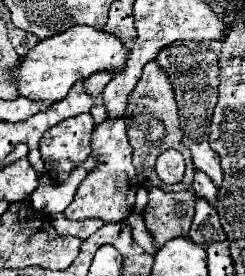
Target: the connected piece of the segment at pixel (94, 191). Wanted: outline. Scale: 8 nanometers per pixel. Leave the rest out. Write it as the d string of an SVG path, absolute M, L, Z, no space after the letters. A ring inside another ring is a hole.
M107 118L103 124L93 128L91 140L93 154L99 158L99 166L91 172L79 186L73 202L65 208L65 216L69 220L85 220L85 218L101 218L105 224L121 222L133 212L136 192L139 187L136 168L131 162L131 144L125 134L123 118Z

